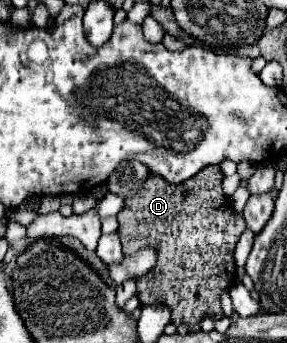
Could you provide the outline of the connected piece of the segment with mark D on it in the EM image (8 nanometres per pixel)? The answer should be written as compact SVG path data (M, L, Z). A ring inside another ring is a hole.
M219 165L205 167L199 175L179 185L151 175L117 215L125 255L135 255L145 247L157 253L153 269L135 279L139 301L143 305L167 305L175 325L187 323L193 327L199 325L205 315L213 315L215 319L223 317L219 295L235 281L231 251L247 227L227 205L221 181L223 175Z

